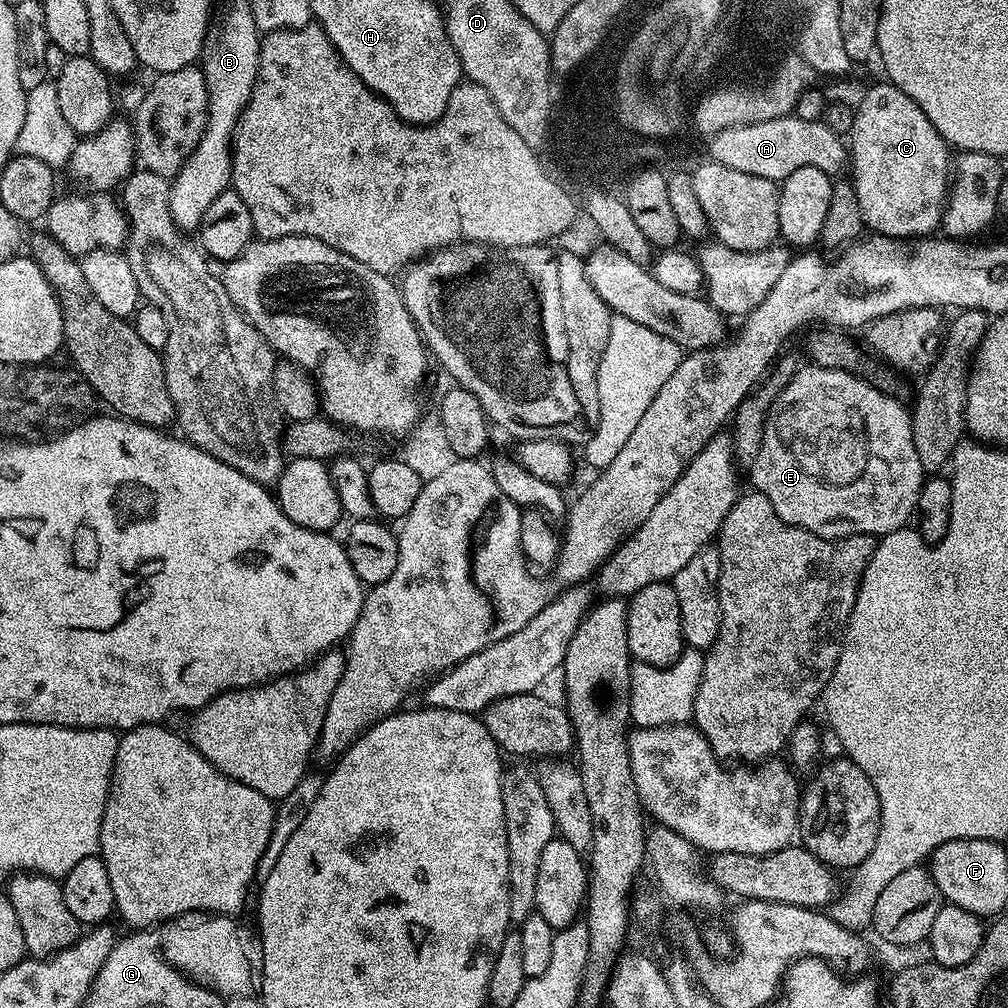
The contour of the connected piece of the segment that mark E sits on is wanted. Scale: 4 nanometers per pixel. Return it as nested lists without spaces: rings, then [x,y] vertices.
[[[809,363],[807,367],[801,367],[799,371],[796,371],[792,381],[778,394],[768,412],[765,430],[762,434],[761,449],[750,469],[752,480],[756,483],[753,484],[755,491],[766,494],[766,498],[770,498],[770,506],[774,506],[778,518],[782,518],[787,524],[792,524],[796,528],[805,528],[807,532],[812,532],[816,536],[829,538],[875,536],[879,538],[905,527],[911,521],[908,519],[913,519],[918,494],[926,483],[926,473],[914,448],[911,411],[907,407],[904,409],[894,397],[887,396],[886,393],[879,392],[876,388],[871,388],[864,380],[859,380],[859,375],[853,374],[851,371],[824,369],[814,363]]]

